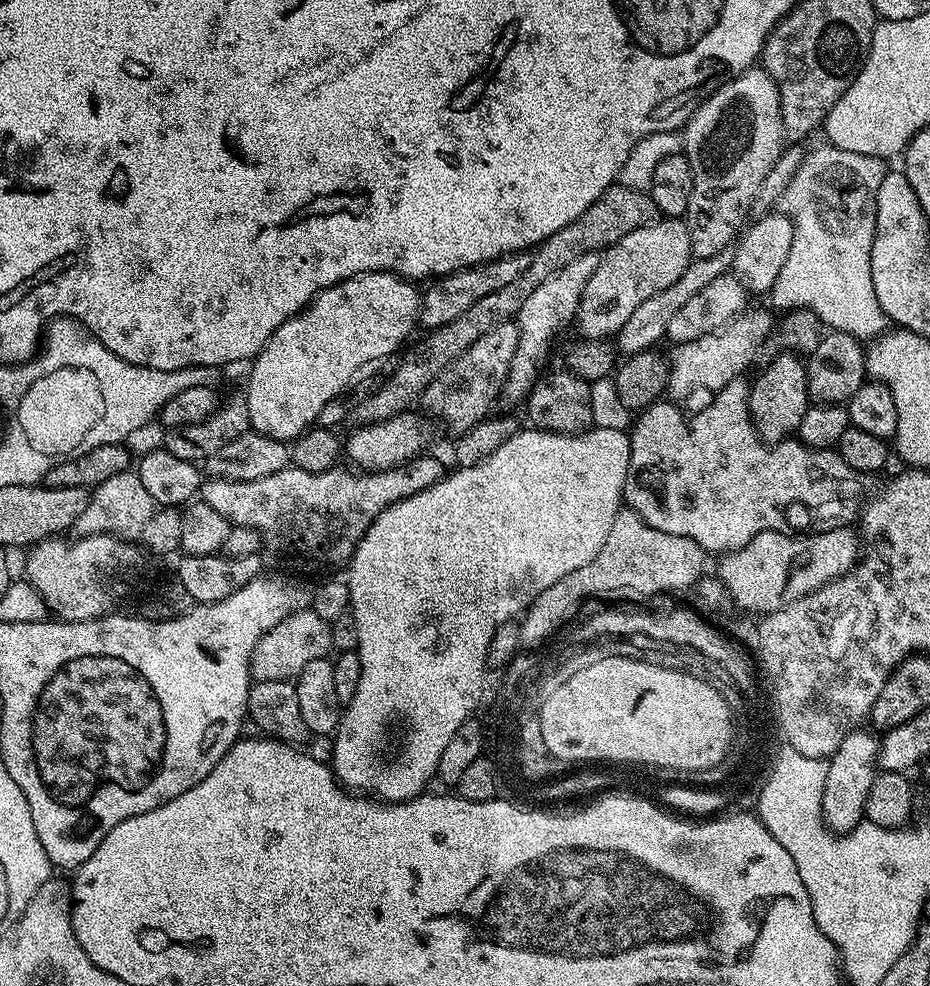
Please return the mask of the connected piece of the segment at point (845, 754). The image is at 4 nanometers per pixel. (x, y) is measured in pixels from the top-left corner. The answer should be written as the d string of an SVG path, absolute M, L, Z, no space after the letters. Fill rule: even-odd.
M857 730L846 738L842 738L838 750L834 750L834 754L827 760L828 769L823 775L822 814L824 824L837 834L851 832L865 819L866 794L870 794L872 780L878 771L880 741L875 731L864 731Z

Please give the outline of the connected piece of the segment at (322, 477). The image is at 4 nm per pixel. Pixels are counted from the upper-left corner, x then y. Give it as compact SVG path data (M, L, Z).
M421 454L415 460L409 460L407 464L398 468L385 468L383 470L351 470L352 472L343 472L343 467L337 466L331 468L329 472L307 472L301 468L293 468L291 466L284 468L278 474L270 474L270 478L258 478L250 482L242 482L241 480L218 480L208 478L200 485L198 493L199 499L205 500L212 509L218 510L218 514L222 514L222 518L226 518L229 524L238 527L252 527L261 535L263 543L269 548L272 547L276 552L293 552L296 556L305 556L308 560L317 560L320 564L340 564L347 565L352 559L352 555L356 552L356 547L360 545L360 540L364 537L364 532L372 523L381 516L391 506L397 504L399 500L410 498L414 494L418 494L422 490L426 490L431 484L437 482L445 475L446 468L443 468L438 461L432 457L432 454Z

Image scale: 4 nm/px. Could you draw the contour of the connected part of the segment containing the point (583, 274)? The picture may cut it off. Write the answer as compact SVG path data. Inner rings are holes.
M591 252L582 254L582 258L574 258L570 266L558 270L530 298L526 298L523 309L515 318L516 325L520 333L518 334L518 350L514 350L514 362L510 362L510 374L504 383L503 399L508 399L510 403L516 404L527 397L529 390L534 387L537 380L542 375L544 363L548 360L548 351L552 348L552 339L563 330L569 323L576 319L578 302L582 298L582 290L586 290L586 282L590 282L590 274L598 270L598 262L601 253Z

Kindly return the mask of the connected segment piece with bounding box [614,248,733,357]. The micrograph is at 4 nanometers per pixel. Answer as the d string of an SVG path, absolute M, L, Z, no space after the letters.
M723 248L721 252L710 258L693 259L692 263L686 266L686 274L682 274L682 278L678 278L678 282L674 282L674 286L666 286L666 290L658 290L658 294L646 298L646 302L641 302L634 309L634 314L630 314L630 318L626 318L626 326L622 326L614 337L617 349L625 357L655 349L656 343L667 337L670 318L674 318L674 314L678 314L678 310L682 310L682 306L686 306L686 302L690 302L690 298L694 298L694 294L698 294L704 287L710 286L710 282L714 282L714 278L725 275L732 268L732 254L732 248Z

